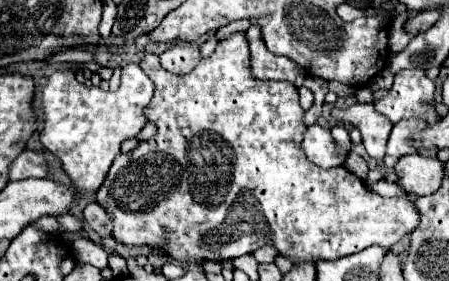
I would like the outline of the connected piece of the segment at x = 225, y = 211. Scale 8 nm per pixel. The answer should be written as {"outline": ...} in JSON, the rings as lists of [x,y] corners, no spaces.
{"outline":[[[235,34],[223,42],[217,44],[215,52],[201,60],[189,74],[171,74],[167,70],[163,70],[159,56],[155,54],[147,54],[141,64],[143,72],[155,82],[155,92],[153,98],[149,100],[149,104],[145,106],[145,118],[149,122],[153,122],[157,126],[157,134],[145,142],[139,142],[137,148],[133,148],[129,152],[131,160],[127,160],[127,154],[119,154],[105,178],[105,182],[101,184],[101,188],[97,190],[97,202],[105,208],[105,212],[109,214],[109,218],[113,220],[113,236],[117,238],[117,242],[123,242],[127,246],[141,246],[147,244],[151,248],[165,248],[169,252],[169,256],[173,260],[179,262],[191,262],[191,260],[213,260],[213,262],[223,262],[223,260],[233,260],[239,258],[243,254],[251,254],[261,246],[275,246],[279,250],[279,254],[291,258],[295,264],[301,262],[317,262],[317,260],[337,260],[355,252],[361,252],[373,244],[381,246],[381,248],[391,248],[395,242],[399,242],[405,234],[411,234],[417,226],[419,226],[419,210],[415,208],[415,204],[411,204],[407,198],[383,198],[375,192],[371,192],[365,182],[361,182],[361,178],[357,178],[353,172],[349,172],[347,168],[319,168],[315,166],[303,152],[301,142],[305,136],[307,126],[303,124],[303,108],[299,106],[299,94],[297,88],[291,82],[277,82],[277,80],[257,80],[251,76],[251,68],[249,68],[249,44],[245,34]]]}

